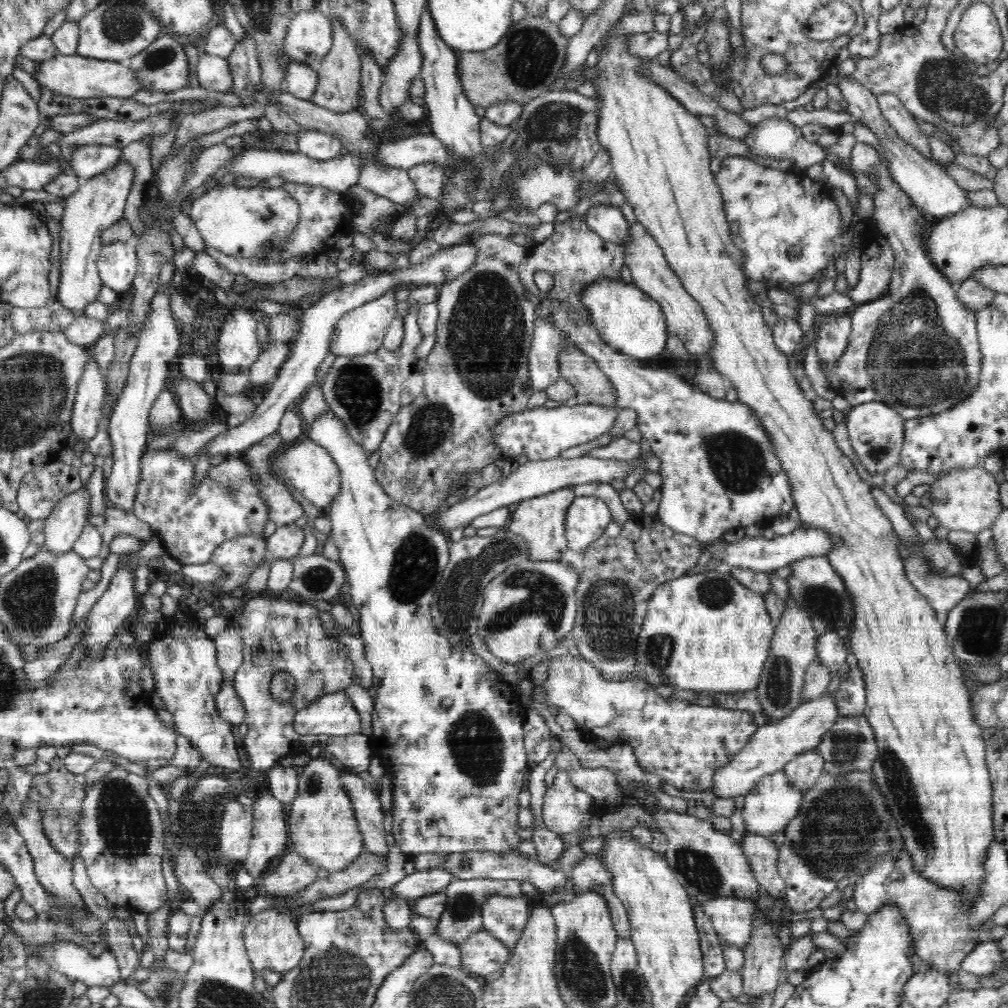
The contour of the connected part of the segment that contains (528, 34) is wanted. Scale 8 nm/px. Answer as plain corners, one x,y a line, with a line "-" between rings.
527,15
520,22
513,22
502,40
491,49
458,53
459,78
464,95
473,105
480,105
487,109
496,103
516,102
524,105
528,101
552,91
552,84
559,78
567,62
568,40
570,40
570,37
564,37
558,29
558,24
552,23
546,16

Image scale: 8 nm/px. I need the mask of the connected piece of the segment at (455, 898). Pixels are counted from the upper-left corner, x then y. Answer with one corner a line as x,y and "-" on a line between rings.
453,879
445,888
446,893
446,910
442,912
437,926
435,928
436,935
452,941
454,945
462,944
473,932
483,928
482,922
482,904
488,896
508,896
510,898
518,898
524,896
519,880
516,879

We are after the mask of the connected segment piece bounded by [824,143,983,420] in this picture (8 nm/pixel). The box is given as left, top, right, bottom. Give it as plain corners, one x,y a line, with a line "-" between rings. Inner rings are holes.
857,143
849,158
849,168
858,174
871,174
877,178
879,191
874,198
873,228
887,238
895,263
888,290
877,299
855,306
849,312
850,344
842,358
833,364
831,371
824,372
827,383
852,406
863,402
883,402
896,409
905,420
940,414
964,402
978,388
983,357
977,337
976,311
968,310
957,299
956,286
938,271
932,259
926,255
924,238
929,230
926,215
894,181
874,146

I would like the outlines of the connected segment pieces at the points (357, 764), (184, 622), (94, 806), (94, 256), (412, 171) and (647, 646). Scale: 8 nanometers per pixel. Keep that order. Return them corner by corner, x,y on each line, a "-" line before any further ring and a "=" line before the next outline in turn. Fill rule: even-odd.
262,591
257,593
248,601
245,601
243,610
235,616
233,623
239,628
243,642
243,661
240,668
236,671
234,687
240,701
245,708
244,724
249,728
245,737
244,744
246,754
252,765
250,770
266,771
276,761
292,754
294,757
302,753
308,753
314,745
319,746
319,750
333,754
335,762
339,763
345,770
350,770
354,774
360,774
368,766
372,758
369,736
358,733
348,736
328,736
327,734
301,735
293,728
295,714
316,702
324,694
332,694
345,691
352,686
355,680
353,662
346,655
346,648
338,641
326,635
321,616
323,608
304,604
302,600
294,600
292,597
270,596
-
278,672
287,672
296,681
296,692
294,698
288,703
278,703
273,700
270,693
271,681
=
184,616
180,621
173,620
171,622
169,632
166,635
155,633
155,639
151,641
148,649
148,663
154,673
154,687
150,692
156,692
158,697
162,698
166,710
171,712
174,717
174,731
177,735
188,737
202,758
206,759
214,766
221,766
228,770
242,770
242,762
238,757
238,750
236,749
236,738
232,735
232,724
222,720
216,710
216,694
222,688
224,680
223,672
217,663
217,650
212,637
204,633
204,626
202,622
188,616
=
121,765
105,774
100,780
89,785
82,802
82,818
80,828
79,856
84,861
90,882
108,902
114,906
124,906
128,910
150,914
164,906
168,900
166,881
162,875
164,862
164,828
158,811
158,804
148,793
146,778
126,771
=
122,158
115,167
102,174
82,181
78,190
65,198
65,210
60,233
60,281
56,299
60,305
78,316
87,304
98,301
103,282
99,277
97,260
103,244
101,234
109,226
120,221
125,214
128,194
134,180
134,167
=
424,162
414,168
408,168
407,171
421,197
440,200
444,192
444,176
446,176
442,168
432,162
=
719,566
715,569
710,569
701,574
692,574
692,576
680,576
676,580
664,582
658,586
657,590
652,594
647,604
647,614
642,624
642,632
637,636
635,644
635,655
637,665
644,668
646,672
646,682
654,687
663,685
672,685
678,690
682,691
712,691
716,693
732,693
732,692
746,692
746,690
755,690
760,684
760,675
768,658
770,639
774,636
775,626
771,623
765,600
762,595
754,591
750,591
746,586
743,586
738,580
732,577
729,570
725,566

